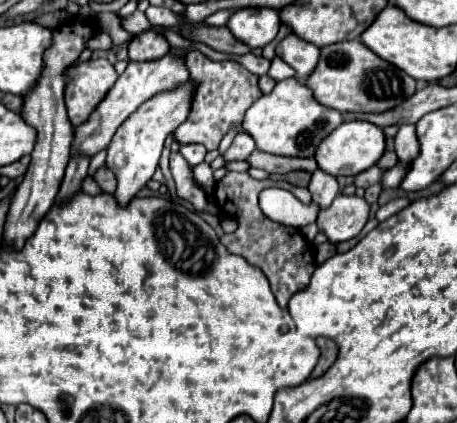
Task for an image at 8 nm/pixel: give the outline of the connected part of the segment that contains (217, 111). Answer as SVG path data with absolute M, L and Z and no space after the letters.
M197 50L187 54L187 68L191 72L191 78L199 86L197 86L197 92L195 92L195 98L191 104L191 114L175 130L175 140L179 144L197 142L197 144L203 144L207 150L217 150L221 138L229 132L229 128L231 126L241 128L247 108L263 96L263 92L259 88L259 76L251 74L237 60L213 62Z

